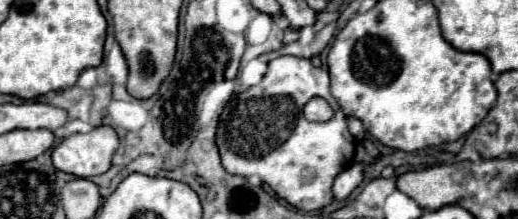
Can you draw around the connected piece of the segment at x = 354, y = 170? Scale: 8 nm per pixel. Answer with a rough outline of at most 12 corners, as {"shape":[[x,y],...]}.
{"shape":[[363,162],[335,178],[333,196],[347,198],[363,180]]}

